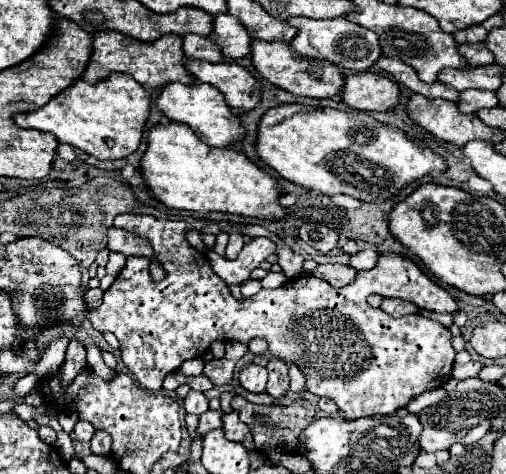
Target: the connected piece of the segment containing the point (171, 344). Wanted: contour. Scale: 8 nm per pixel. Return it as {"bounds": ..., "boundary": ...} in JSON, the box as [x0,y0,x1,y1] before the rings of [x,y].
{"bounds":[89,215,457,419],"boundary":[[[119,215],[113,219],[113,225],[131,231],[137,237],[149,239],[157,259],[167,271],[167,277],[163,281],[153,281],[149,275],[147,257],[127,257],[127,265],[117,275],[115,283],[105,291],[101,307],[89,313],[89,319],[95,329],[115,333],[121,343],[123,363],[149,391],[159,391],[165,377],[177,371],[183,361],[201,359],[209,351],[211,343],[249,343],[255,337],[261,337],[269,343],[273,357],[295,363],[305,375],[305,389],[317,397],[333,399],[339,411],[345,413],[345,419],[389,415],[405,407],[417,395],[443,387],[451,379],[455,349],[451,347],[451,333],[447,327],[437,321],[425,319],[423,315],[405,315],[401,319],[395,319],[391,315],[385,315],[385,311],[381,309],[371,309],[371,305],[367,303],[367,297],[371,293],[379,293],[383,297],[413,301],[420,309],[439,313],[453,313],[457,309],[453,295],[433,283],[409,259],[403,259],[399,255],[381,255],[381,263],[375,265],[375,269],[359,271],[357,279],[341,289],[329,285],[327,281],[321,281],[319,277],[299,275],[277,289],[261,289],[257,295],[239,301],[229,293],[227,283],[217,273],[213,273],[209,259],[189,245],[187,231],[193,229],[189,223],[163,221],[151,215]]]}

